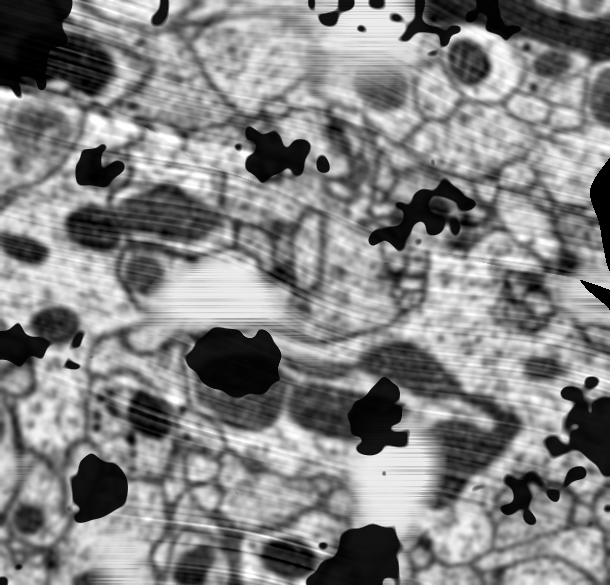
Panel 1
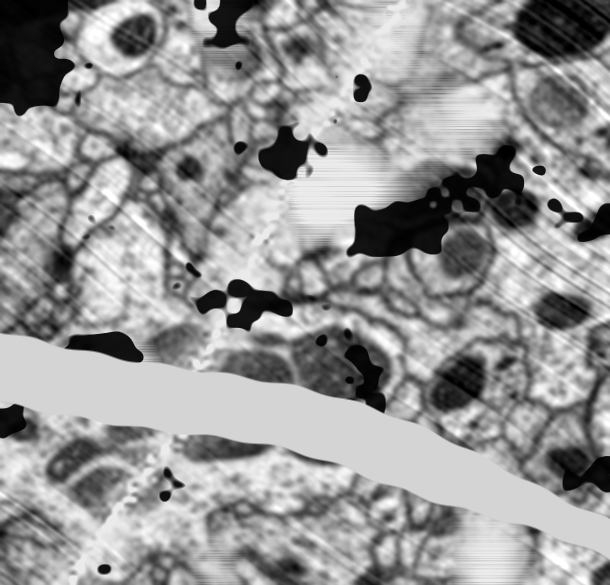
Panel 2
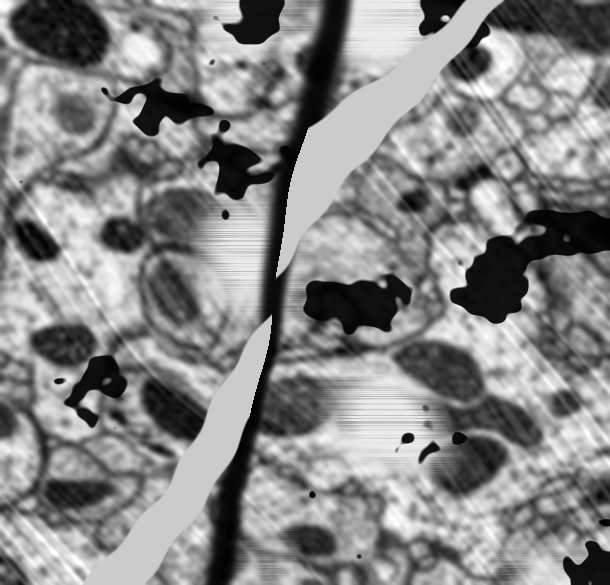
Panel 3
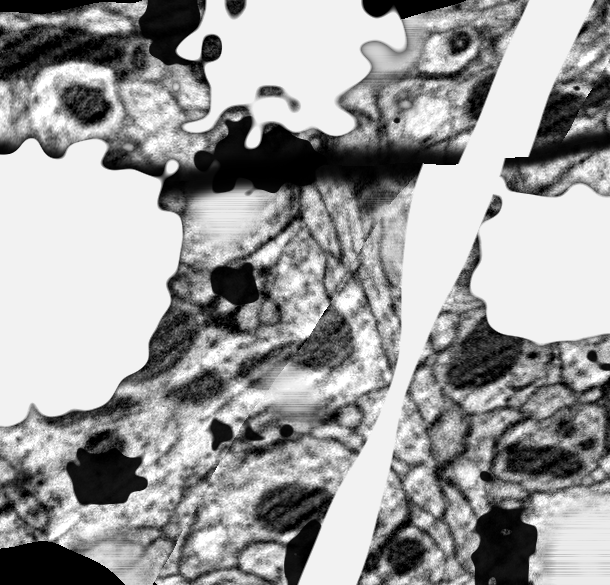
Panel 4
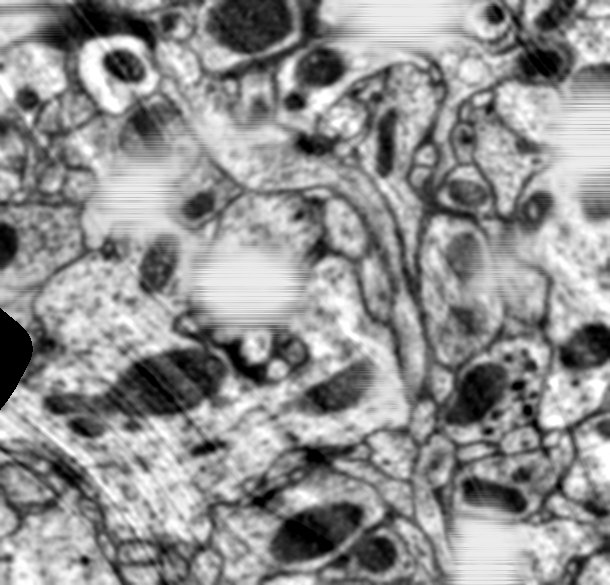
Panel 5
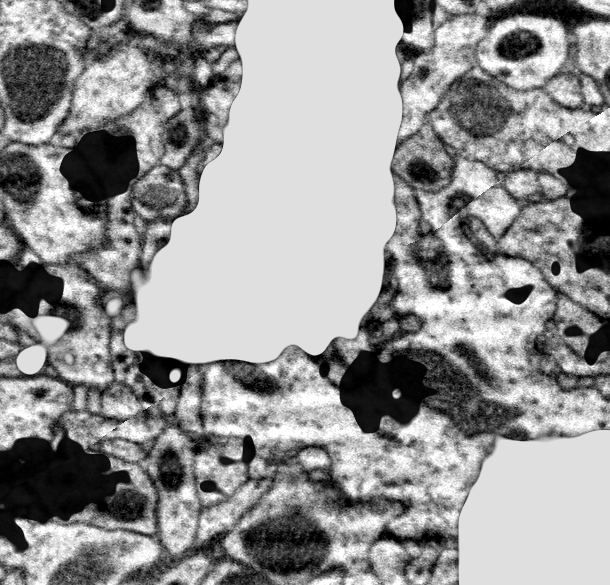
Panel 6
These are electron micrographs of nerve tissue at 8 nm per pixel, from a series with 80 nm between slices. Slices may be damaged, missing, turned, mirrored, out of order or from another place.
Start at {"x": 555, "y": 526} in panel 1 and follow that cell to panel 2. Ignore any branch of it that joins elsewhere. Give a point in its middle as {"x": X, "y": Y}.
{"x": 21, "y": 553}

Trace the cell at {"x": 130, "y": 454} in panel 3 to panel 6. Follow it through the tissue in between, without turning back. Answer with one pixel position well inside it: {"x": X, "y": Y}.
{"x": 117, "y": 404}

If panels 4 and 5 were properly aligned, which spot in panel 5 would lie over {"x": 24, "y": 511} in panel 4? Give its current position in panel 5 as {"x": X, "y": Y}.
{"x": 81, "y": 505}

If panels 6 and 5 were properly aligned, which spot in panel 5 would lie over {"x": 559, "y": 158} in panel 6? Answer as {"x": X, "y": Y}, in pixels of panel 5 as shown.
{"x": 40, "y": 160}

